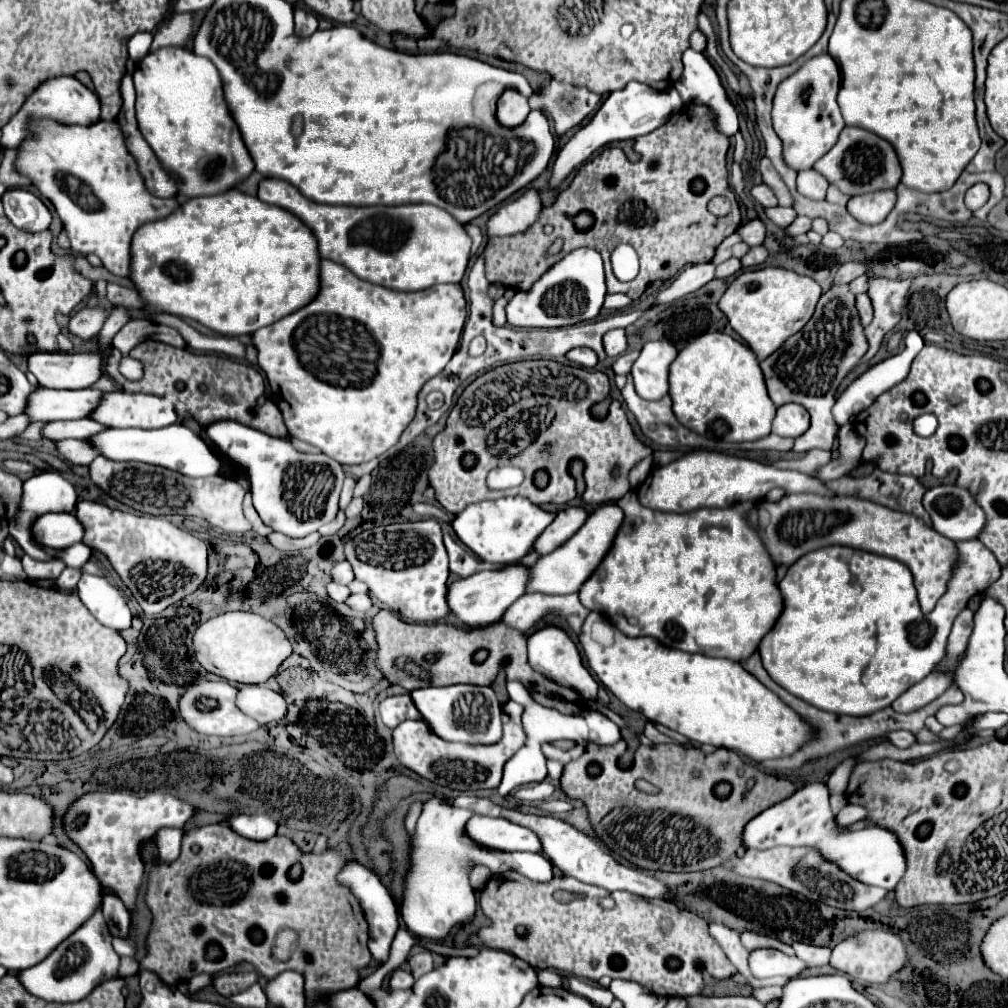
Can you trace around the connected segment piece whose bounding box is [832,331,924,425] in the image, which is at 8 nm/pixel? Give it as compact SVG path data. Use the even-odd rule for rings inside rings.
M910 331L910 333L906 335L906 349L904 349L902 353L898 353L898 355L894 355L894 357L888 357L886 361L882 361L882 363L870 367L870 369L868 369L864 375L860 375L852 385L848 385L848 389L838 397L838 401L836 401L834 409L832 409L836 423L838 423L838 425L848 423L850 417L854 417L854 415L858 415L860 411L868 409L868 407L876 401L876 397L878 397L880 393L888 391L890 387L894 387L894 385L898 385L902 379L906 379L906 375L908 375L908 371L910 371L910 365L912 365L914 357L920 353L922 347L924 347L924 339L922 339L916 331Z

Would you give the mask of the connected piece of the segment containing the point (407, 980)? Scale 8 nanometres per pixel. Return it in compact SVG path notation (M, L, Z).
M402 969L392 971L392 975L390 975L392 989L410 989L412 985L414 985L414 977L408 971L402 971Z

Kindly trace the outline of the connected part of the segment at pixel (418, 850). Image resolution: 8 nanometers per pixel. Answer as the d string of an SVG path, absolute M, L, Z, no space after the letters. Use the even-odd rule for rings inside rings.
M432 797L422 805L422 813L416 827L416 837L412 841L412 869L406 875L402 919L408 931L424 939L446 939L454 925L468 925L474 919L474 889L470 887L468 875L474 865L486 865L492 873L502 873L514 869L534 881L552 881L554 865L540 853L506 853L498 849L486 849L470 837L460 827L460 819L470 819L472 809L454 807L444 797Z

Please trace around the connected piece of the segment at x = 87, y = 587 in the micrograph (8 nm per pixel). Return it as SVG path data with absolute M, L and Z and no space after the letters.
M82 573L78 581L78 597L88 611L106 627L124 631L130 627L132 613L116 587L106 579L90 573Z

